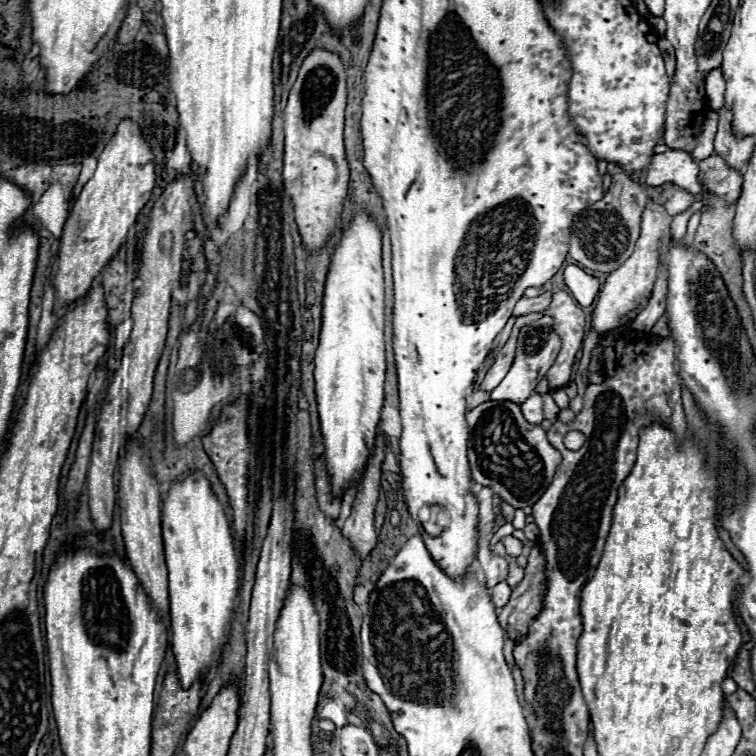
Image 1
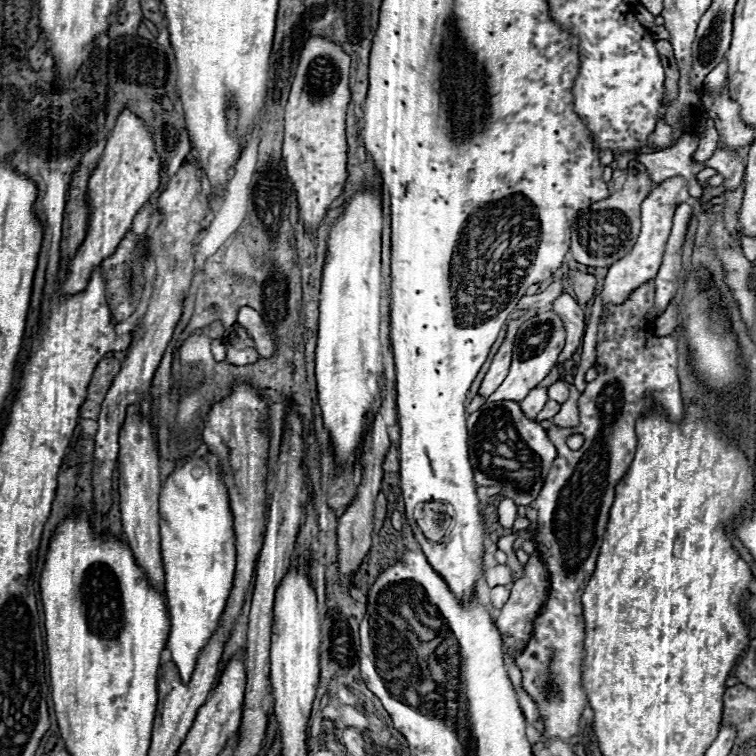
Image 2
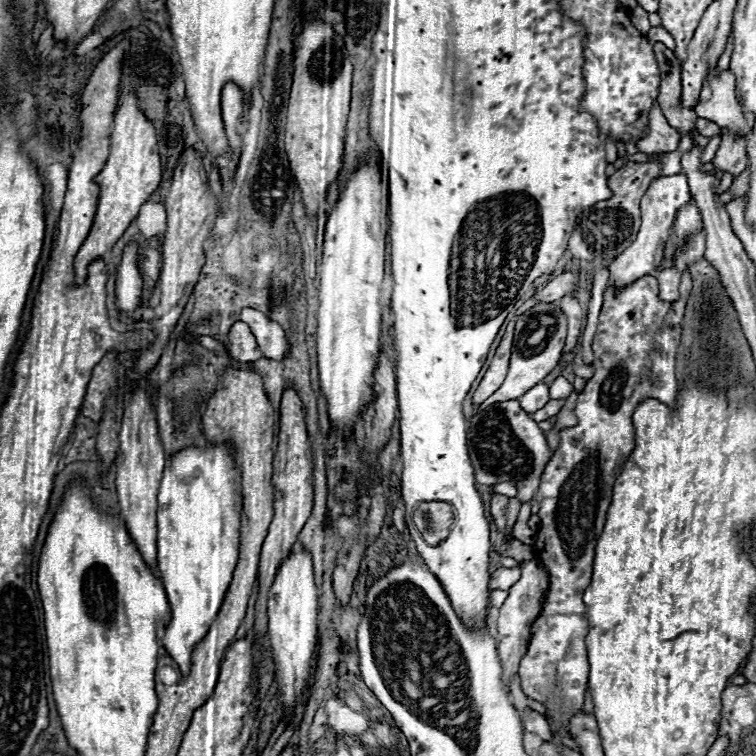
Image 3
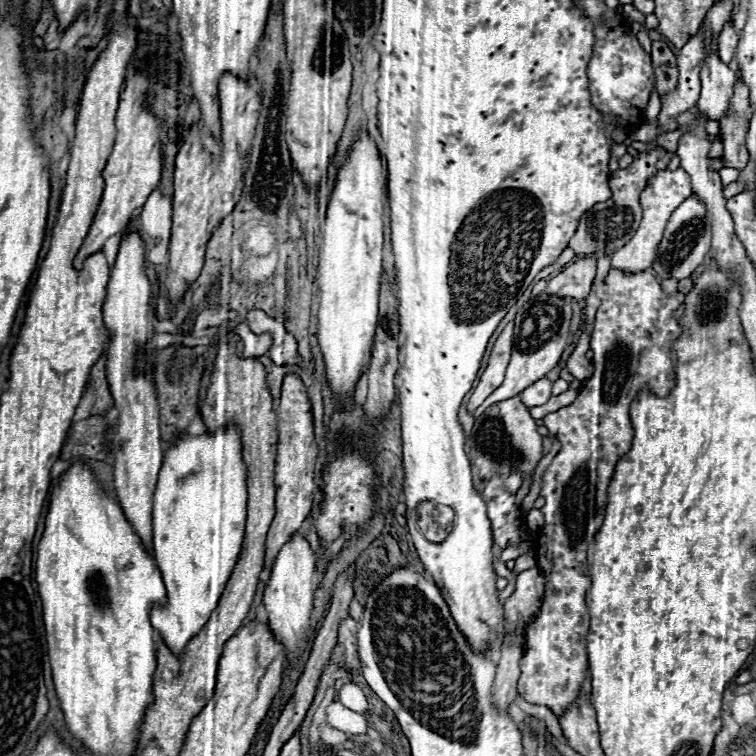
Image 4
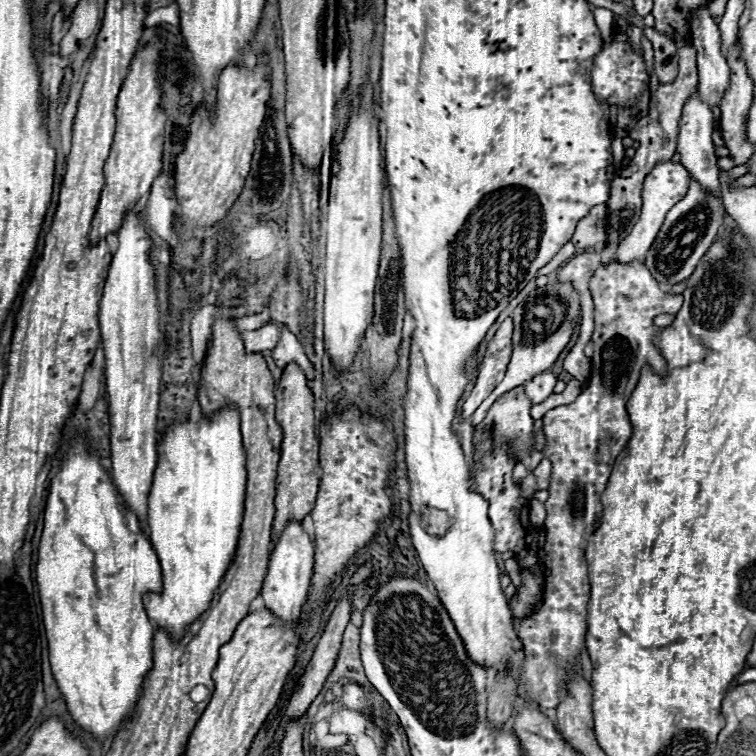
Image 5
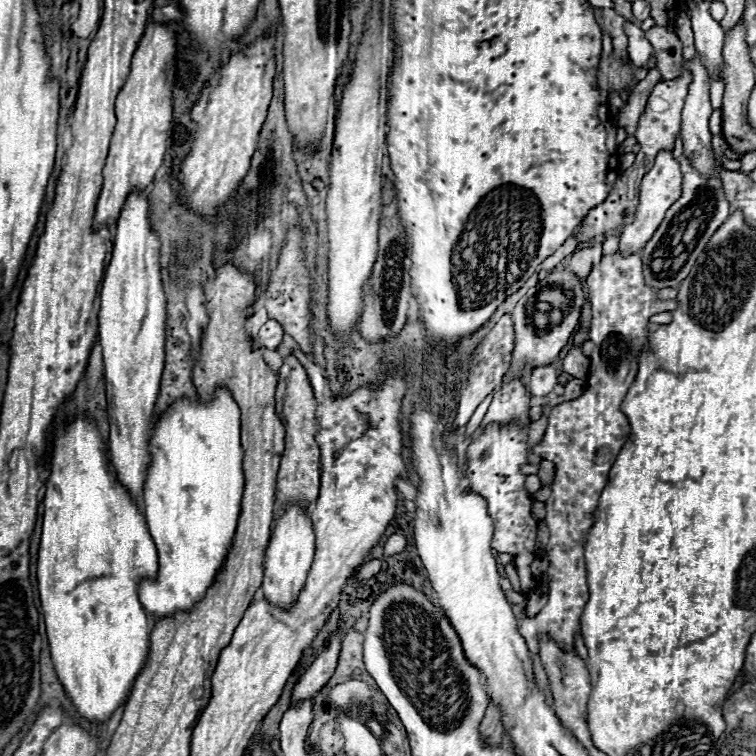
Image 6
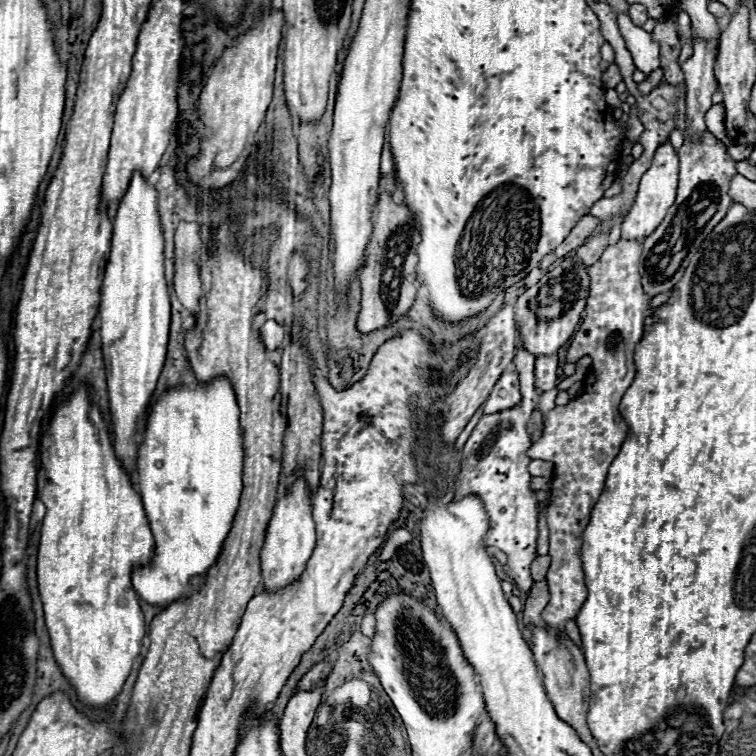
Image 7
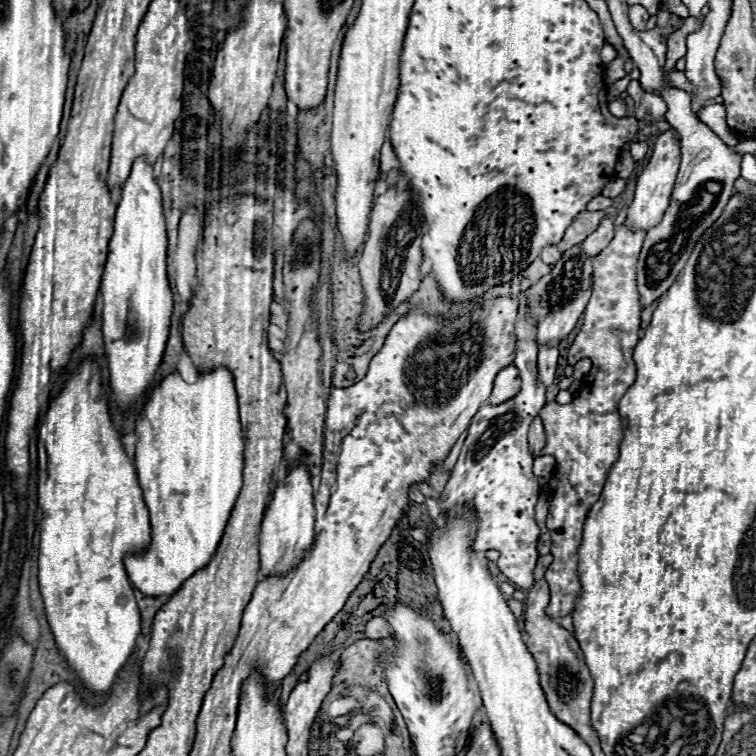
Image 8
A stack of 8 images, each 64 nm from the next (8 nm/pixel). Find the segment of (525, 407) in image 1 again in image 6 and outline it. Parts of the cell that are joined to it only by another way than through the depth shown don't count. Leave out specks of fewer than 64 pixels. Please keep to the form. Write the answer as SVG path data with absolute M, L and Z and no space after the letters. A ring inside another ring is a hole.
M548 364L548 366L536 366L532 370L532 378L530 378L530 392L536 398L542 398L546 394L550 394L554 390L554 386L558 384L558 376L556 376L556 364Z

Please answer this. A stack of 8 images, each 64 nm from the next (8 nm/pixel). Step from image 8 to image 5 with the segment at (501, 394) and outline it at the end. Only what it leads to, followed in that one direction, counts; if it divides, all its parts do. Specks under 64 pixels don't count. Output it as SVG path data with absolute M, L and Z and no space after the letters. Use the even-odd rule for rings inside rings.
M516 386L512 390L508 390L506 394L502 394L488 410L486 418L474 428L474 450L480 454L486 454L486 450L490 450L490 446L494 446L494 442L498 442L498 446L502 442L508 442L512 446L512 454L516 458L522 458L526 454L526 450L530 450L534 446L534 438L532 438L532 416L530 416L530 400L524 392L524 386Z

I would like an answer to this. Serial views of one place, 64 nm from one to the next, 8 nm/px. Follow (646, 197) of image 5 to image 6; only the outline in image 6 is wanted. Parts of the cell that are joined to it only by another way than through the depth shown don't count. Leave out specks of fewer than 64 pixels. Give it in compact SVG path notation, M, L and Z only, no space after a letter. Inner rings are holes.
M662 150L662 152L658 152L652 170L642 178L642 184L640 184L640 204L636 208L634 222L622 228L620 250L640 252L642 246L646 246L646 242L652 238L654 230L660 226L666 210L678 200L678 194L682 194L682 172L680 172L680 164L672 156L672 152Z

